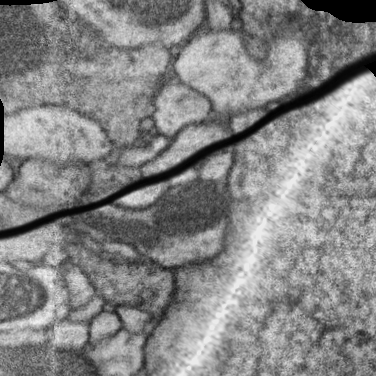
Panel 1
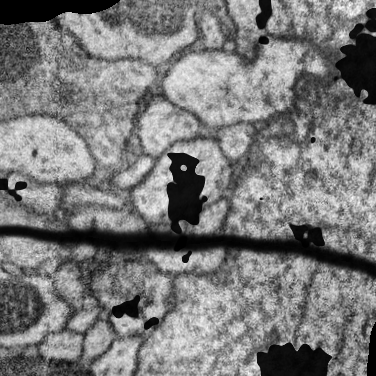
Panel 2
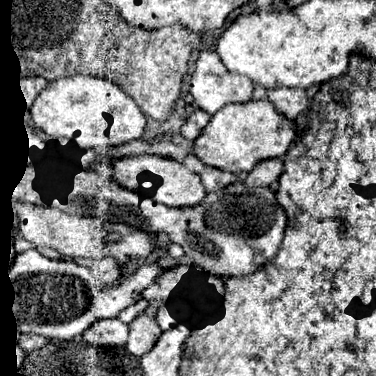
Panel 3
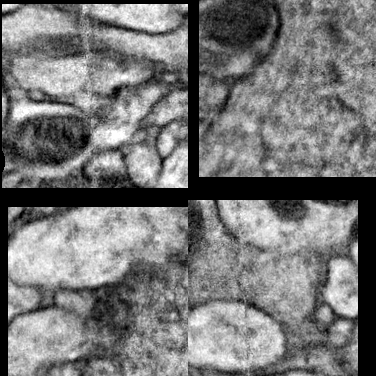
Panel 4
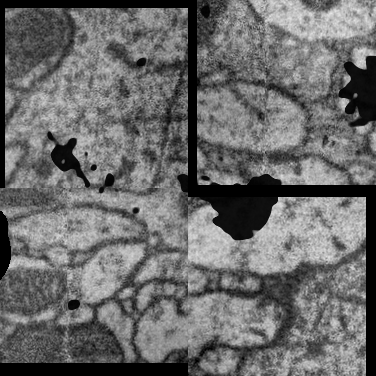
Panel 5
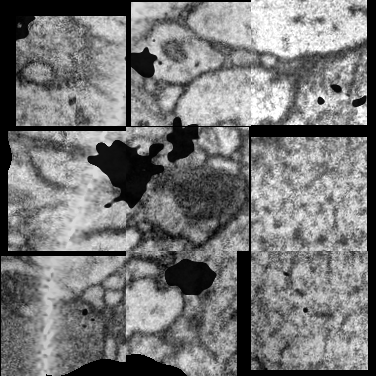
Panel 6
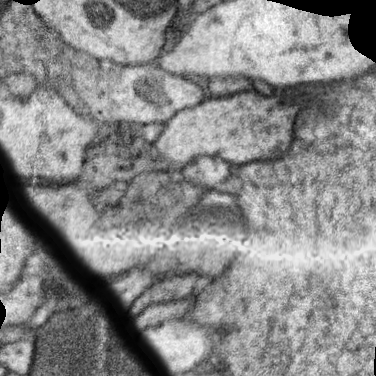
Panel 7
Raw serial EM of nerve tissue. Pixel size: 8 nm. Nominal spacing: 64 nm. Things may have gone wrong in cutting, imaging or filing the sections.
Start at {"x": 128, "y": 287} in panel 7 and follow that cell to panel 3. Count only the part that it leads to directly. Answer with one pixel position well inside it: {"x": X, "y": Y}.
{"x": 59, "y": 300}

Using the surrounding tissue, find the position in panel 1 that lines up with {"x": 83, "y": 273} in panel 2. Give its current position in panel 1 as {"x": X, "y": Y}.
{"x": 88, "y": 269}

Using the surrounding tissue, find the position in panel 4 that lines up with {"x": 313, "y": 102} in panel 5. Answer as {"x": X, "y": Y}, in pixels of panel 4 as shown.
{"x": 294, "y": 318}

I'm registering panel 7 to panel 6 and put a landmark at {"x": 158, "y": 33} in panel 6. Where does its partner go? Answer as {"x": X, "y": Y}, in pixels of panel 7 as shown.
{"x": 130, "y": 76}

